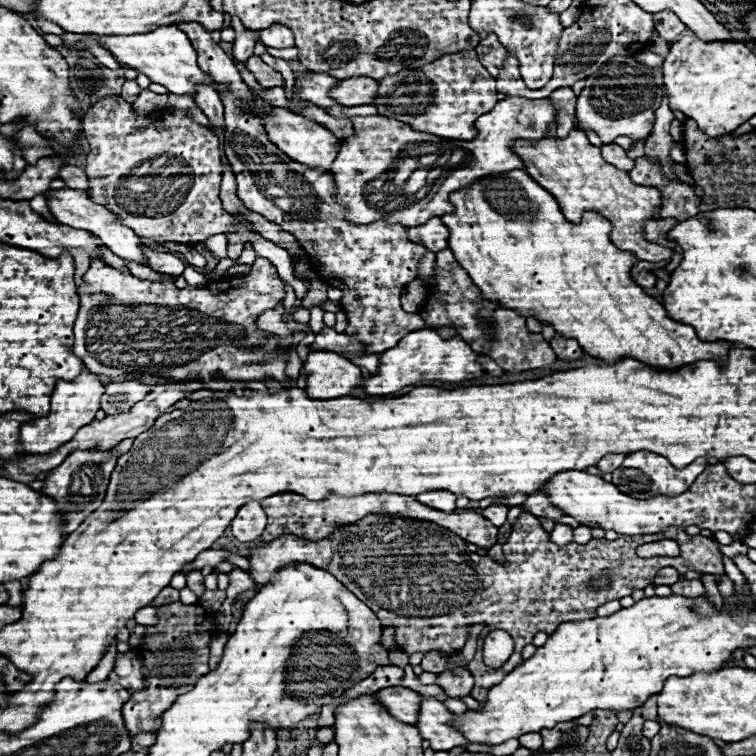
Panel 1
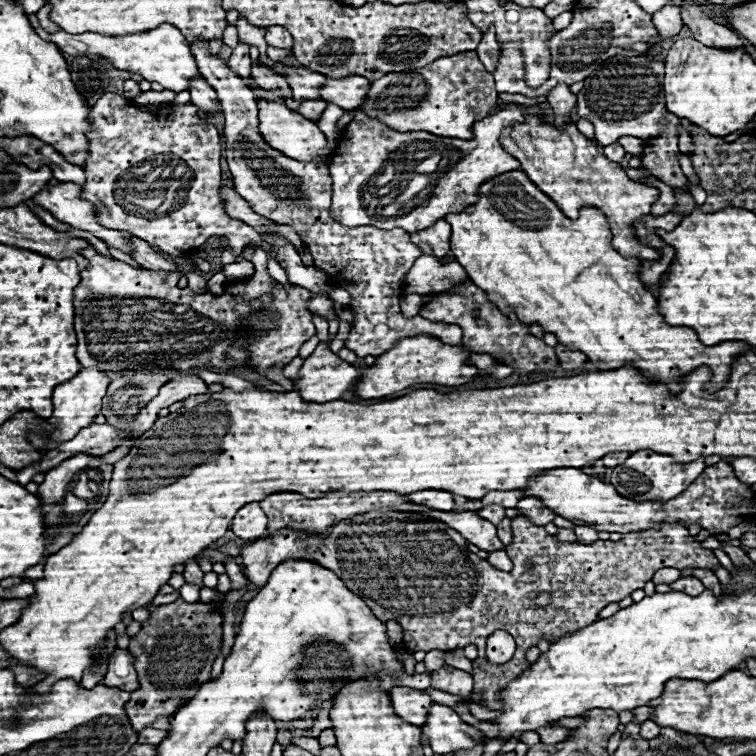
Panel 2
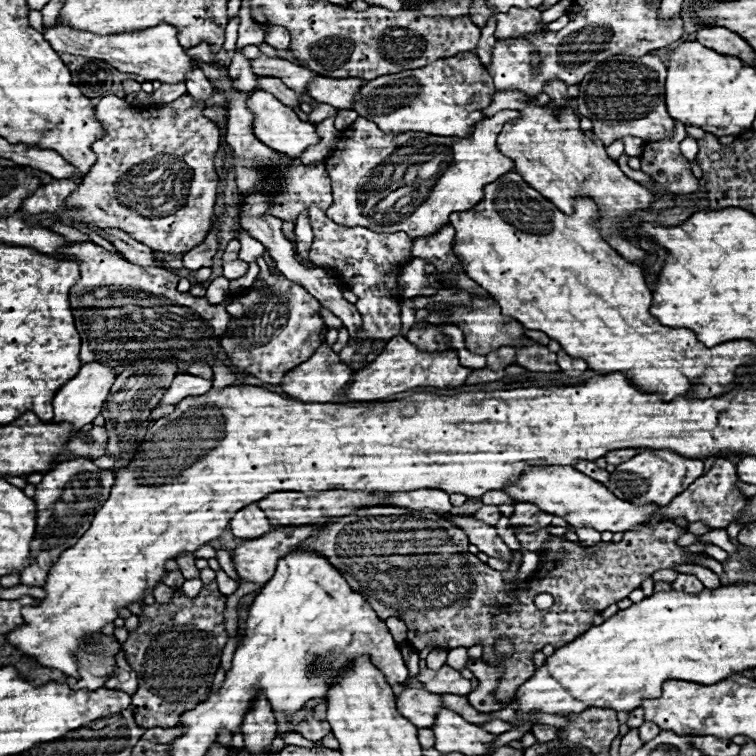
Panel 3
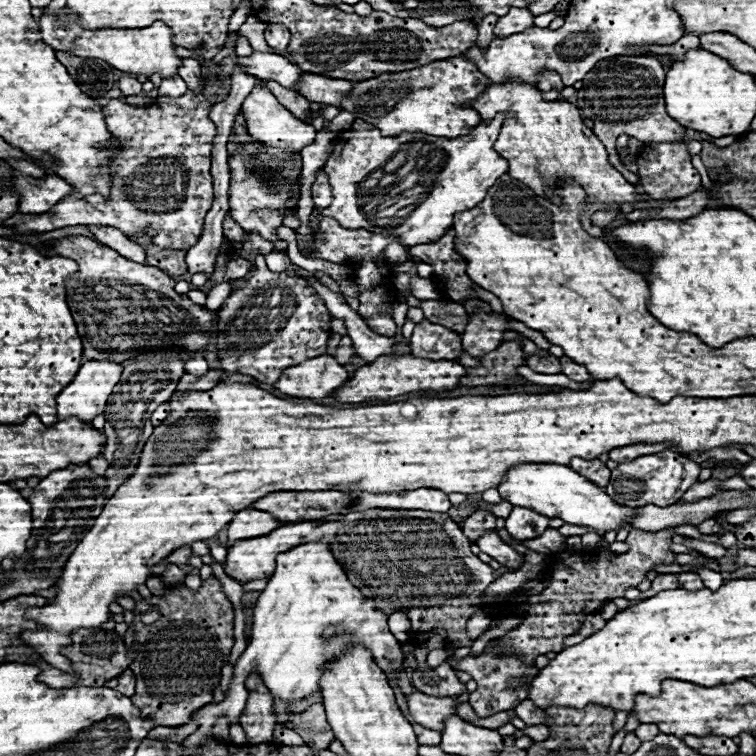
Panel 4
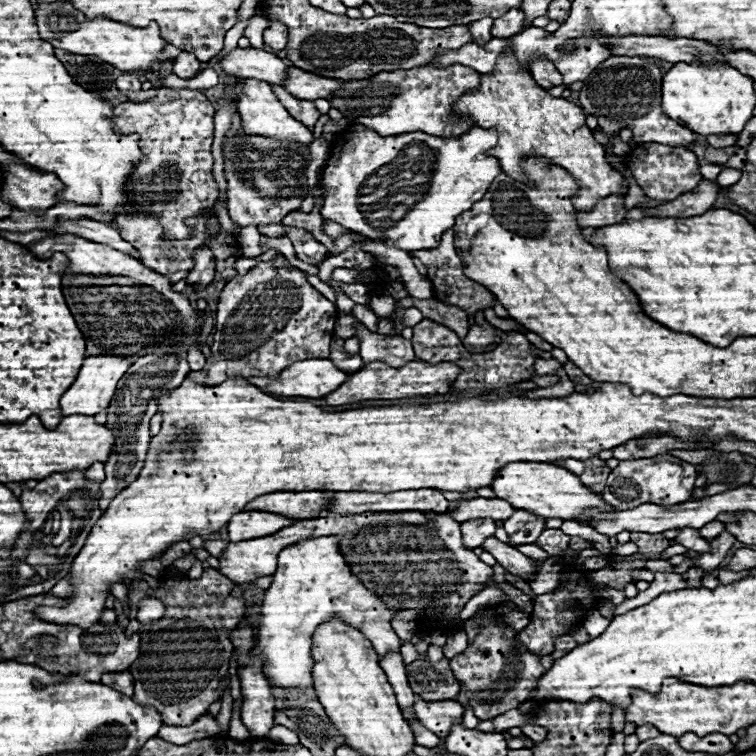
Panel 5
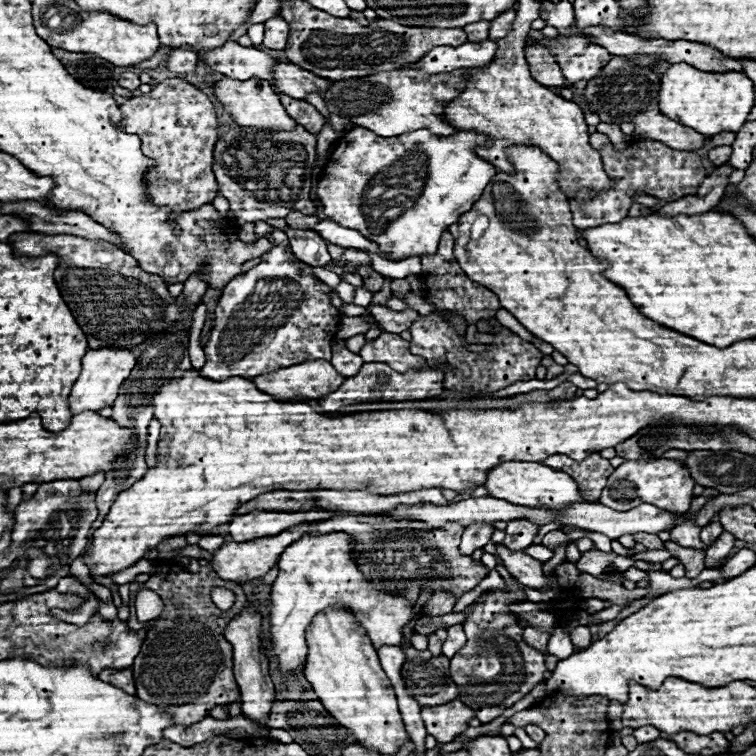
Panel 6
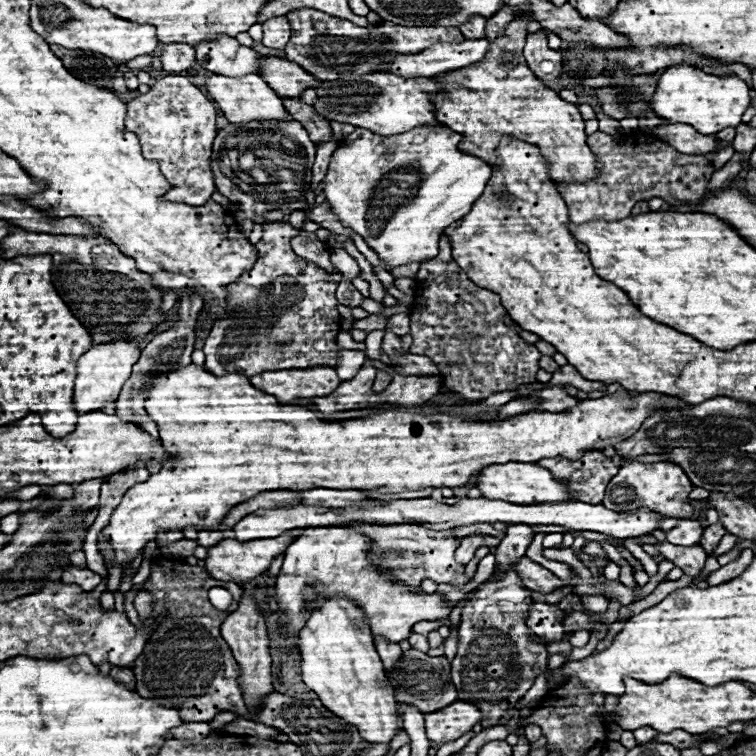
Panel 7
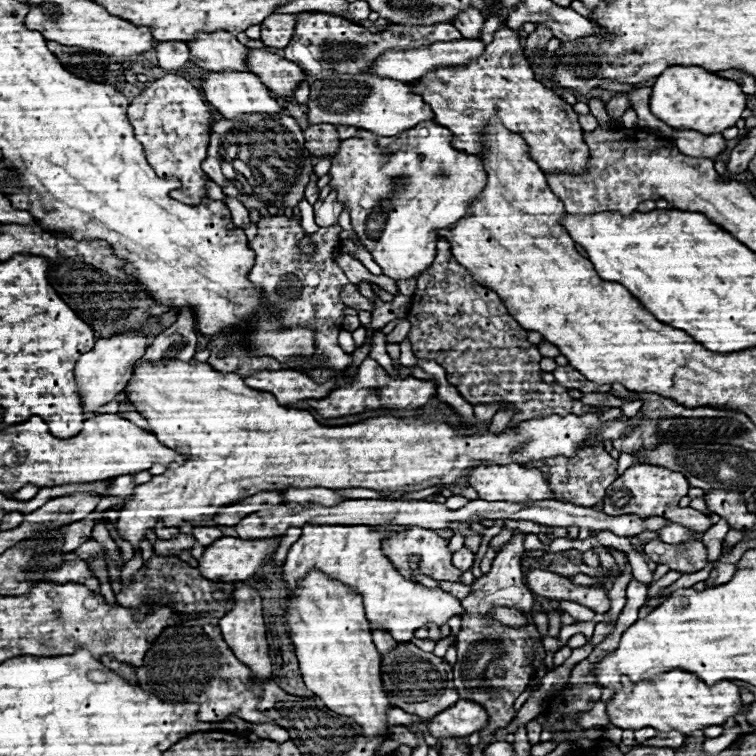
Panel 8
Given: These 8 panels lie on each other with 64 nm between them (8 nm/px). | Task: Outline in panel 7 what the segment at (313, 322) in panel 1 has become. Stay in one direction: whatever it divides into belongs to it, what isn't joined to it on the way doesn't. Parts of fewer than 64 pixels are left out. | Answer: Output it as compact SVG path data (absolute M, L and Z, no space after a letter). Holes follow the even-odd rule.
M314 366L306 370L274 370L262 372L250 378L256 390L264 390L278 398L278 402L288 404L296 398L328 396L340 384L336 370L328 366Z

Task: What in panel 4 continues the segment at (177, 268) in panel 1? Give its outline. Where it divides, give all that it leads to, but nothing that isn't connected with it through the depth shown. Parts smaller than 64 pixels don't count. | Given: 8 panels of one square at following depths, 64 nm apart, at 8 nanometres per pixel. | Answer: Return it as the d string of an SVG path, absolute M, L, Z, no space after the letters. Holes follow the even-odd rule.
M86 224L86 228L94 234L94 238L110 248L114 248L116 252L120 252L122 256L136 260L140 264L146 262L146 254L144 248L140 248L138 244L134 244L130 238L126 238L120 230L110 228L110 226L96 226L96 224Z

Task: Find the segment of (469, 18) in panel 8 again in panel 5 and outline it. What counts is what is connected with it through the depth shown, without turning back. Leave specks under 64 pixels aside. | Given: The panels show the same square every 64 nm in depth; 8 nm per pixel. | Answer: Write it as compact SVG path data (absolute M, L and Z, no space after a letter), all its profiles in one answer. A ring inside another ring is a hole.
M484 18L484 20L478 20L476 24L468 24L468 28L472 28L472 38L476 44L486 44L488 40L492 40L490 36L490 28L492 28L492 18Z

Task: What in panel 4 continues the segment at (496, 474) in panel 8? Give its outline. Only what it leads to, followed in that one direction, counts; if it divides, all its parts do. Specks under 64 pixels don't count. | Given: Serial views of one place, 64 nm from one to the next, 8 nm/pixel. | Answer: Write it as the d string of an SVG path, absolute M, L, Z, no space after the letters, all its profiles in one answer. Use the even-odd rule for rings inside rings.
M520 464L516 468L510 468L504 480L498 484L498 492L512 506L532 508L542 516L562 518L568 524L590 526L600 534L604 534L606 530L620 530L620 524L630 520L634 514L634 508L616 504L608 498L608 494L602 492L602 488L584 480L584 476L580 476L572 468L560 464Z

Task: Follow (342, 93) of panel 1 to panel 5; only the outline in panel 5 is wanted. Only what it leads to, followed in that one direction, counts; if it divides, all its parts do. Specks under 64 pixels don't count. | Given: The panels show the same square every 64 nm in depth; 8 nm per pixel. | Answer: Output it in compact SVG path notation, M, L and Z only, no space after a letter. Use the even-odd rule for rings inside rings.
M288 66L288 80L282 86L296 98L328 100L330 94L340 88L340 84L340 80L324 80L322 76L312 76L312 72L300 72L296 66Z

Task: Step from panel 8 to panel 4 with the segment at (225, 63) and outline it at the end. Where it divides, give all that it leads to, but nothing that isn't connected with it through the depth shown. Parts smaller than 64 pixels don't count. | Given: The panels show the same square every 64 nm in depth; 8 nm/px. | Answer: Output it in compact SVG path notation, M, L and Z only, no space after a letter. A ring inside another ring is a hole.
M252 52L252 56L236 56L234 64L242 66L242 72L248 76L254 76L258 80L274 80L286 88L292 88L302 76L302 70L296 68L296 64L290 64L284 56L270 52Z

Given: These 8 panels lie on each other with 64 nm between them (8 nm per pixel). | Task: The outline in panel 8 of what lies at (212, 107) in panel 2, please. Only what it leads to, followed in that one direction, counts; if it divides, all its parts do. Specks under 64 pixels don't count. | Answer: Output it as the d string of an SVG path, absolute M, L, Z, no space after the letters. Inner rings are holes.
M178 40L156 42L156 54L158 54L158 62L164 70L180 70L190 60L188 44L180 44Z

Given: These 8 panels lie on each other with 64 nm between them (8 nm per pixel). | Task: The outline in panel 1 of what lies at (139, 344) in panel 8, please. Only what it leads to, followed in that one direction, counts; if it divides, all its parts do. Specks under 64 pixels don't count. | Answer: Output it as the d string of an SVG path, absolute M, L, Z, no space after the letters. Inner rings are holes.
M82 372L78 380L72 382L58 382L52 392L52 406L58 410L52 410L48 416L38 418L30 424L24 424L20 428L20 442L28 454L48 454L50 450L56 450L64 442L72 440L72 436L86 424L90 424L100 410L100 396L104 394L104 384L100 378L92 372Z

